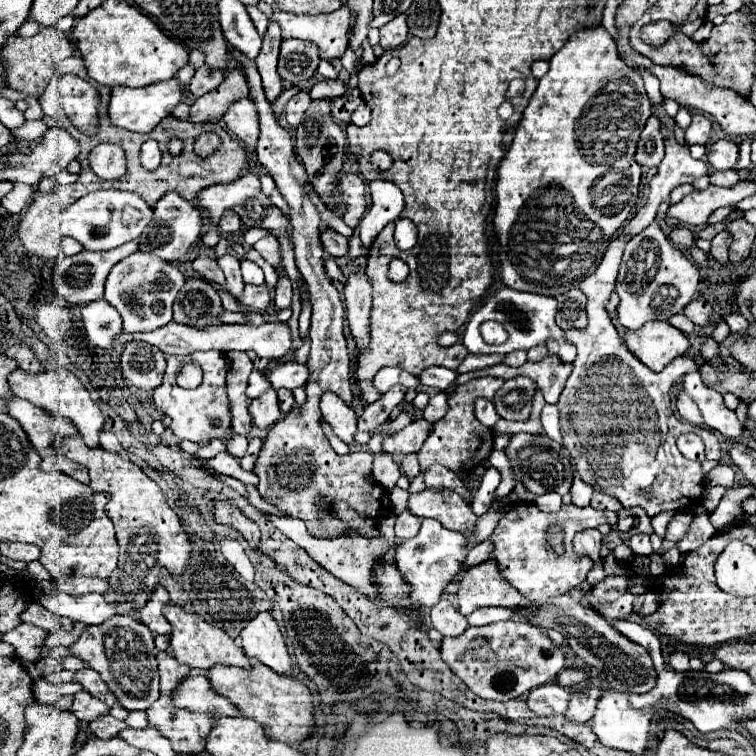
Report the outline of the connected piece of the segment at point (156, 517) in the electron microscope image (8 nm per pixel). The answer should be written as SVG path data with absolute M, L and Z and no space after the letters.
M71 436L63 440L57 450L69 460L87 468L91 476L91 488L95 488L95 492L111 494L105 512L115 524L121 554L119 566L107 580L109 590L103 594L105 602L133 602L139 608L141 604L145 606L145 600L151 596L151 590L157 586L159 580L159 576L151 574L153 568L161 566L171 576L179 576L189 568L191 542L189 536L183 532L179 516L169 508L159 486L151 478L147 478L139 466L125 460L123 456L111 454L103 448L85 448L81 436Z

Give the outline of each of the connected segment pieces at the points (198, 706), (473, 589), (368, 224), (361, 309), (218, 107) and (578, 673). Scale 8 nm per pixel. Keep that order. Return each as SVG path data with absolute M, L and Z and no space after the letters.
M191 676L183 680L183 684L179 684L179 688L175 690L173 704L191 712L213 712L215 718L239 714L239 710L227 698L211 688L205 676Z
M491 560L469 568L459 580L457 600L459 600L459 612L463 616L483 606L511 608L521 598L523 598L521 592L515 592L515 588L511 588L509 584L503 584L499 568L495 568Z
M373 180L371 188L371 208L365 214L359 230L361 240L367 240L367 246L377 238L377 234L393 220L399 218L403 210L403 194L401 190L387 180Z
M359 272L349 278L345 286L345 308L351 336L355 338L357 354L367 350L369 344L369 312L371 312L371 284L365 272Z
M235 68L213 92L195 100L195 104L191 106L191 120L193 122L215 122L227 112L227 108L233 102L245 96L249 96L245 76L241 68Z
M569 666L569 668L565 668L565 670L557 676L557 682L559 682L561 686L575 686L575 684L583 682L585 678L587 678L587 672L585 672L583 668L579 668L579 666Z

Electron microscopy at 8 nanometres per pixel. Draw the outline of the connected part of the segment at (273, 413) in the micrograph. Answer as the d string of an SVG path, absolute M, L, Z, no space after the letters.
M269 388L263 396L251 400L249 402L249 414L253 418L253 424L257 424L259 428L271 428L281 416L277 392L273 388Z

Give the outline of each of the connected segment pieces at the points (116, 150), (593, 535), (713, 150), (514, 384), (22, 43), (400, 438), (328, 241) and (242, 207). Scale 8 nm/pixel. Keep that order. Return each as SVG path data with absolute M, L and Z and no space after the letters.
M99 144L89 152L91 170L101 180L117 180L125 172L123 150L115 144Z
M585 530L575 536L575 550L591 556L595 560L595 566L599 566L599 546L601 546L601 534L597 530Z
M717 140L711 144L707 152L707 164L713 170L731 170L737 166L739 158L739 146L731 140Z
M515 376L511 380L505 380L505 384L495 392L493 404L501 418L523 422L531 414L533 394L535 382L525 376Z
M41 28L35 36L13 38L1 48L1 58L3 58L9 86L13 90L19 90L19 92L23 92L27 96L35 96L35 98L39 98L43 94L43 90L47 88L49 80L53 78L53 72L57 70L57 64L71 54L75 54L75 48L73 48L69 36L59 32L57 28Z
M421 420L421 424L409 424L399 432L388 436L383 442L382 449L388 450L391 454L417 453L427 440L427 436L431 434L431 428L433 426L427 420Z
M325 228L323 230L323 248L327 252L327 256L333 256L333 258L339 258L339 256L347 256L347 250L349 250L349 240L341 234L337 234L335 230L329 230Z
M245 174L245 176L237 178L235 182L215 184L215 186L211 186L211 188L205 188L203 192L199 192L197 202L199 202L199 206L209 214L209 218L211 218L209 230L207 231L207 234L203 236L203 244L205 244L207 248L214 248L220 239L217 230L218 223L221 214L223 214L225 210L233 210L233 212L237 212L239 218L241 218L241 222L243 222L243 226L247 226L247 228L263 228L263 230L267 230L269 234L273 234L273 236L279 240L279 246L281 246L281 264L283 264L287 276L293 280L292 287L295 288L295 296L292 298L292 316L287 324L291 330L292 346L295 346L295 348L302 346L303 342L299 340L298 324L299 315L301 313L301 302L299 302L299 292L297 292L297 276L299 276L299 272L297 272L297 268L295 268L293 246L291 246L291 240L289 240L289 234L287 234L289 218L287 218L287 216L285 216L285 214L283 214L283 212L281 212L281 210L279 210L279 208L277 208L277 206L275 206L265 194L263 194L261 184L259 184L259 178L253 176L253 174Z

